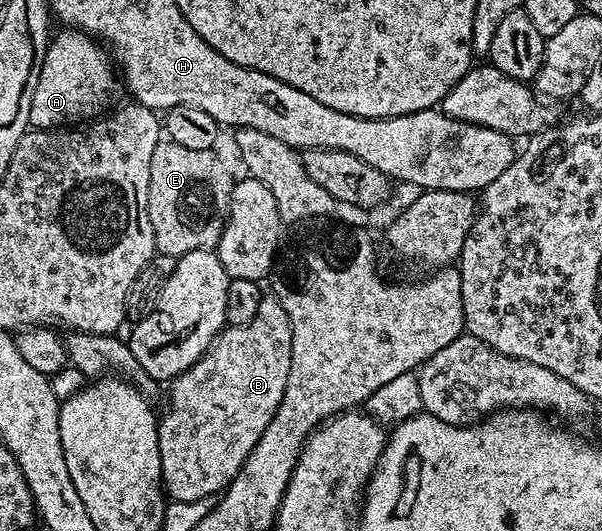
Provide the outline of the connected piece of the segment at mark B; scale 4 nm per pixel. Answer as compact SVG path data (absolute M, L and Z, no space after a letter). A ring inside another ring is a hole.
M265 294L264 300L258 305L258 313L254 313L254 321L246 321L246 325L237 327L225 326L224 330L217 335L216 340L208 346L208 352L204 354L190 369L186 369L176 378L171 380L172 392L167 392L166 403L168 399L168 412L161 414L158 419L158 449L160 450L160 477L163 490L166 492L169 500L178 502L198 501L202 497L211 495L219 496L224 488L231 483L233 477L242 469L246 457L258 445L262 433L266 433L266 425L274 417L278 405L282 401L282 393L286 389L286 377L290 373L290 349L292 348L292 330L290 329L290 317L286 309L276 300L275 295Z

